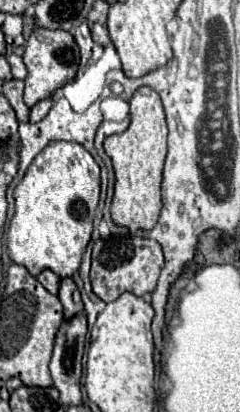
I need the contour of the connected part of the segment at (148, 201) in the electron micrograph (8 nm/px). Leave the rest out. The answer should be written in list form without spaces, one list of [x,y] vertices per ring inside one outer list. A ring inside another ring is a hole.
[[[140,87],[130,99],[130,127],[124,133],[110,135],[104,141],[104,151],[112,159],[116,185],[112,197],[112,221],[126,229],[152,229],[158,221],[162,201],[160,201],[160,183],[162,167],[166,159],[166,119],[162,101],[156,91],[150,87]]]

